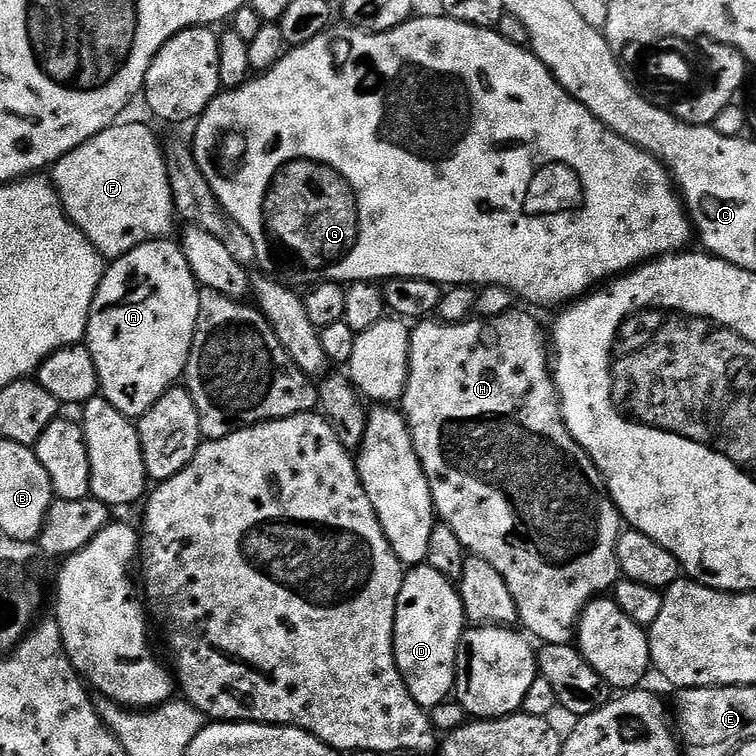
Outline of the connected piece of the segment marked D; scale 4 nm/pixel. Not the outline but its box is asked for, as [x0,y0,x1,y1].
[394,562,466,710]

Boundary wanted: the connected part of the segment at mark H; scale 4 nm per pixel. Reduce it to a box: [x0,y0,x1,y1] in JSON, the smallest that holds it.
[402,310,622,644]

